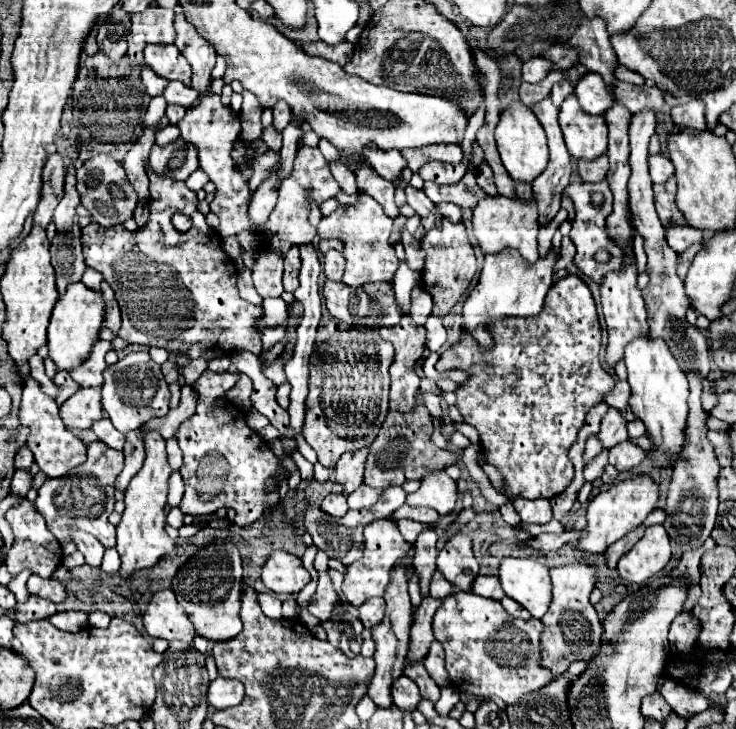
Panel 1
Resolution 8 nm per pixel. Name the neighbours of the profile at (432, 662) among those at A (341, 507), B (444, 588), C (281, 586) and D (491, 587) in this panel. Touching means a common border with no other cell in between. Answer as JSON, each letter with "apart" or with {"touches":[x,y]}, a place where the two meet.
{"A":"apart","B":"apart","C":"apart","D":"apart"}

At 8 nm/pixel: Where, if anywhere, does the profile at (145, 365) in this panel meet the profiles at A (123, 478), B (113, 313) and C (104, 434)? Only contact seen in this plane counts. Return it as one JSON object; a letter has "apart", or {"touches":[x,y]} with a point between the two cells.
{"A":{"touches":[132,429]},"B":"apart","C":{"touches":[114,425]}}

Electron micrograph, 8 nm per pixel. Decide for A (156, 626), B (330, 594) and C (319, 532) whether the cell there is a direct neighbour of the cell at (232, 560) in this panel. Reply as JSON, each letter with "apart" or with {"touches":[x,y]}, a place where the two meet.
{"A":{"touches":[184,611]},"B":"apart","C":"apart"}

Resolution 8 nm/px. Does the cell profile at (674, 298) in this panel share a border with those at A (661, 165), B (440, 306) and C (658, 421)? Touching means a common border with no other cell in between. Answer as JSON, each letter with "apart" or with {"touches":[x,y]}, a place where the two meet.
{"A":{"touches":[648,170]},"B":"apart","C":{"touches":[671,351]}}

